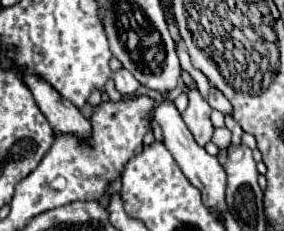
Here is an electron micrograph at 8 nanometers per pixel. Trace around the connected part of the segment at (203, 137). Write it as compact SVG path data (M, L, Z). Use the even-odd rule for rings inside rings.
M182 71L182 81L186 85L186 93L188 93L188 101L190 101L186 111L182 113L182 119L188 125L188 129L192 131L196 143L206 145L212 139L212 131L214 131L214 127L210 123L212 107L208 105L206 99L202 99L202 95L196 87L196 81L190 77L190 73Z

